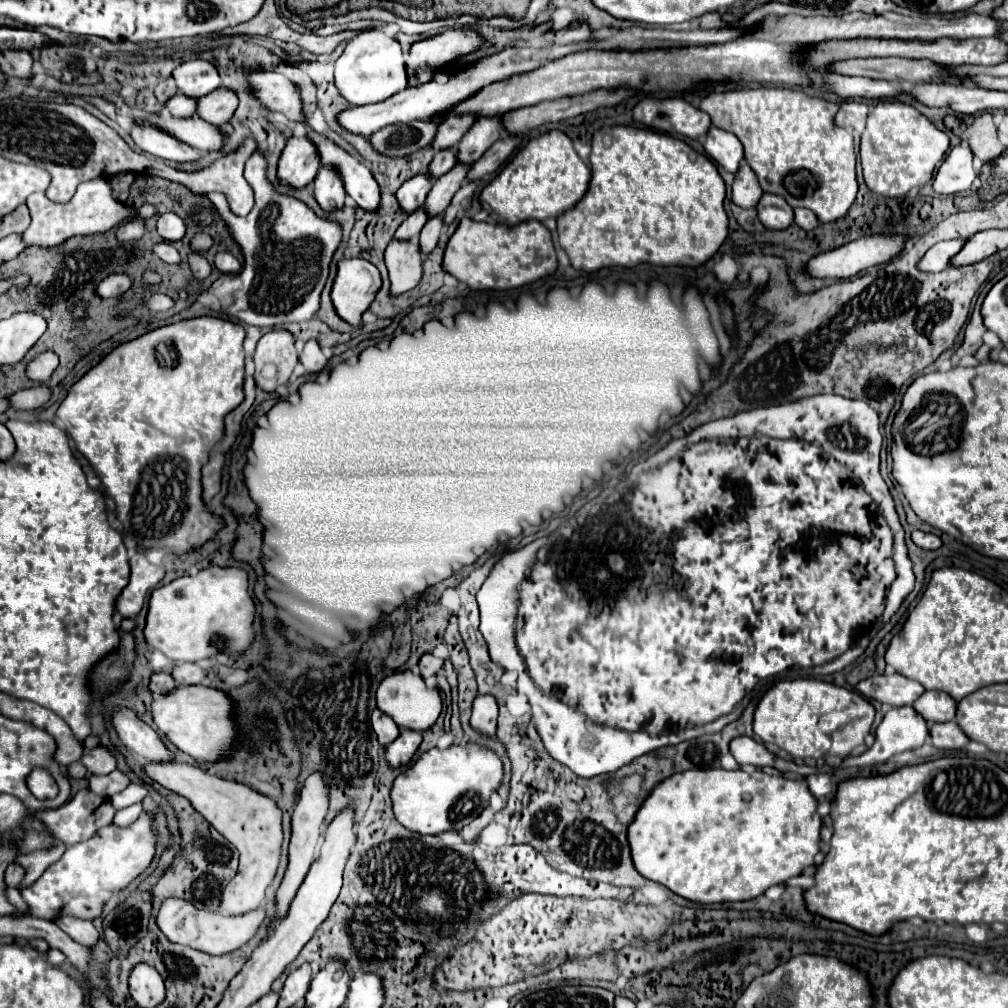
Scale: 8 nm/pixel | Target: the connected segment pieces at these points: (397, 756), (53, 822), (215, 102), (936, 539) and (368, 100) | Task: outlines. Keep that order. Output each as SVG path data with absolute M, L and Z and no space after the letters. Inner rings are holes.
M404 730L400 732L400 736L386 746L386 760L392 768L398 768L398 766L406 766L412 756L416 754L418 746L422 742L422 734L416 732L416 730Z
M82 788L64 806L56 810L44 810L34 814L56 836L58 842L72 846L76 842L92 838L102 826L112 824L116 808L106 798L94 794L90 788Z
M218 88L212 94L198 98L196 104L200 118L216 126L222 126L232 118L234 110L238 108L238 96L228 88Z
M914 530L914 532L912 532L912 540L914 540L914 544L916 544L916 546L920 546L920 548L924 548L924 550L936 550L936 548L940 548L940 546L942 546L940 536L930 534L930 532Z
M380 28L360 32L352 40L348 40L342 56L338 58L334 66L334 80L340 96L346 98L352 106L374 104L390 98L392 94L404 90L408 84L400 44Z

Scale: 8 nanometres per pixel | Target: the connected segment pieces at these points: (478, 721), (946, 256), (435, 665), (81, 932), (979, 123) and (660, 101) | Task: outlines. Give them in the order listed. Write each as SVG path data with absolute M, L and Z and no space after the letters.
M478 694L472 704L472 718L470 724L476 730L482 730L488 736L496 734L496 718L498 718L498 704L494 696Z
M956 238L956 240L946 240L946 242L938 242L934 244L926 256L920 260L920 270L930 270L930 272L938 272L938 270L944 270L950 262L952 262L952 256L958 254L960 246L964 244L966 240L962 238Z
M424 654L420 658L420 672L422 672L424 678L430 678L430 676L434 676L442 668L442 664L444 662L440 658L436 658L434 654Z
M62 916L58 922L56 922L72 940L80 942L82 946L88 946L88 948L94 948L100 940L100 934L98 930L94 928L92 922L88 920L78 920L78 918L72 918L72 916Z
M988 112L980 116L964 116L960 120L960 136L968 140L974 156L978 156L982 162L990 162L1006 150L998 138L992 114Z
M644 96L634 108L632 118L646 128L664 132L664 134L680 134L686 138L700 138L710 128L710 116L702 110L694 108L686 100L674 98L654 98Z

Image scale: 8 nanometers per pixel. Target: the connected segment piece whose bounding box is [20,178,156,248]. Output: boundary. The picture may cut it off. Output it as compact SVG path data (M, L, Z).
M96 178L96 180L90 180L90 182L82 182L78 186L74 198L66 204L56 204L56 202L48 200L46 194L36 192L28 198L28 208L30 208L30 214L32 214L32 224L30 224L28 230L24 230L20 234L26 248L30 248L30 246L52 248L52 246L60 246L62 242L66 242L72 236L108 232L110 228L116 228L130 218L150 220L152 216L156 216L156 206L152 206L152 204L142 204L140 208L130 208L130 206L118 202L112 196L112 188L110 188L108 178Z

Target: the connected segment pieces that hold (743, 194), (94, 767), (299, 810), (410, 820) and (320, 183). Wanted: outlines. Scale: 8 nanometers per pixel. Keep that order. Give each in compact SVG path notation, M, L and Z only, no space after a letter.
M742 160L734 184L732 184L732 200L734 204L738 204L740 208L754 208L762 196L762 188L756 180L756 174L752 172L752 168Z
M94 748L94 750L88 750L84 756L82 756L82 764L92 772L92 774L110 774L116 770L116 758L114 754L108 750L108 748Z
M314 772L312 776L306 778L306 782L302 786L302 792L300 792L300 800L298 800L298 804L294 808L294 814L292 814L292 840L290 840L288 870L286 870L286 876L284 876L284 882L282 882L280 890L276 894L276 898L278 898L278 918L286 916L290 900L294 898L298 886L302 884L310 864L314 862L314 854L316 854L316 846L320 842L326 812L328 812L328 786L326 786L326 780L324 780L324 772Z
M474 742L464 746L452 744L446 750L432 748L394 780L392 804L396 820L420 834L462 830L488 806L488 800L500 788L502 778L504 764L490 748Z
M320 168L314 186L314 198L324 212L336 212L344 206L346 190L340 176L332 168Z

